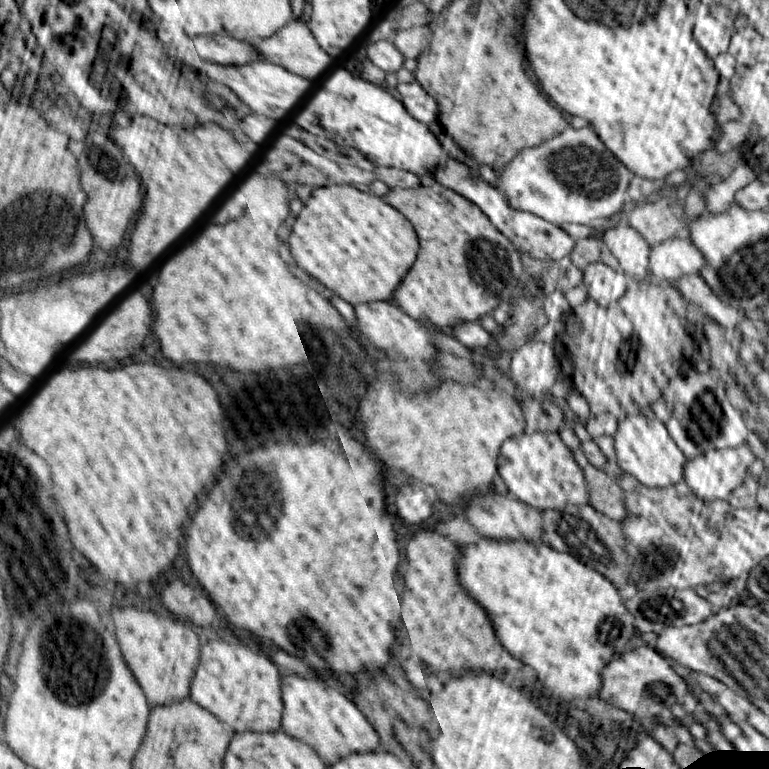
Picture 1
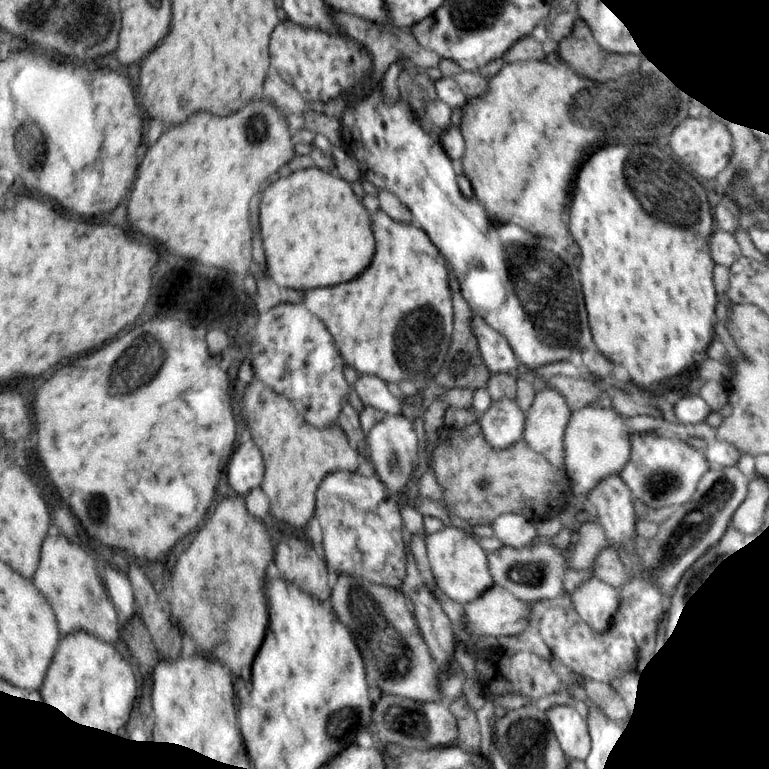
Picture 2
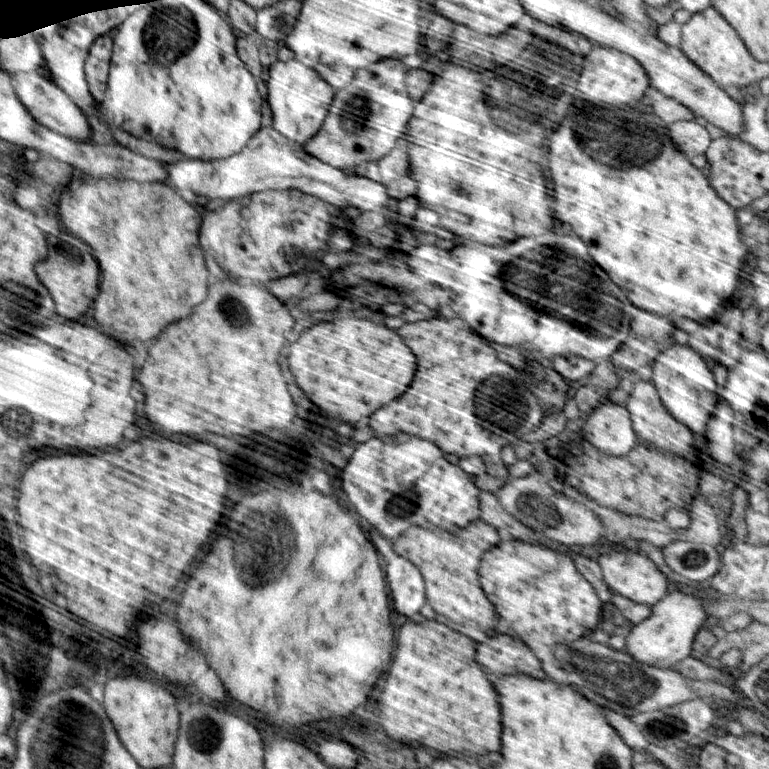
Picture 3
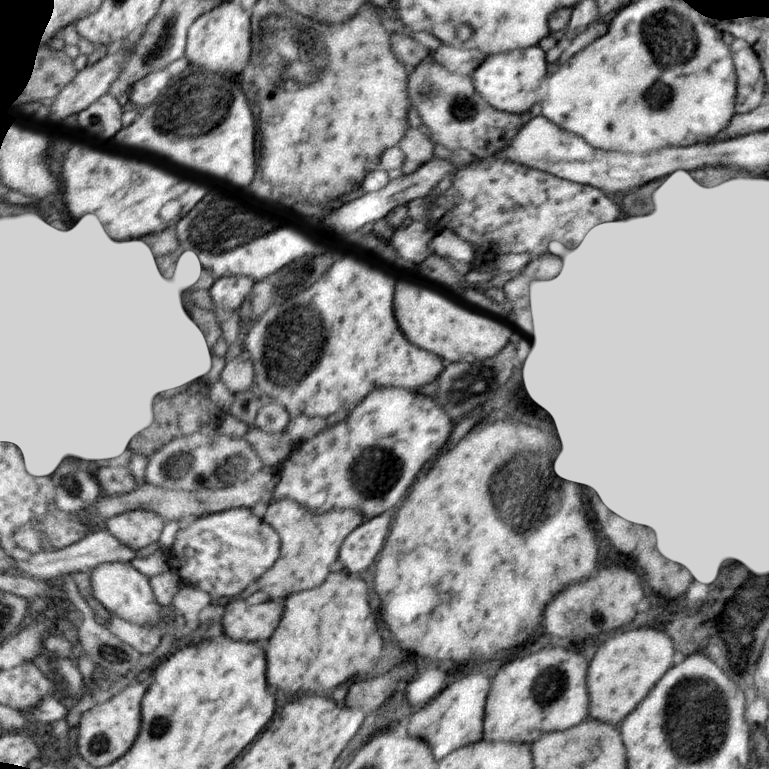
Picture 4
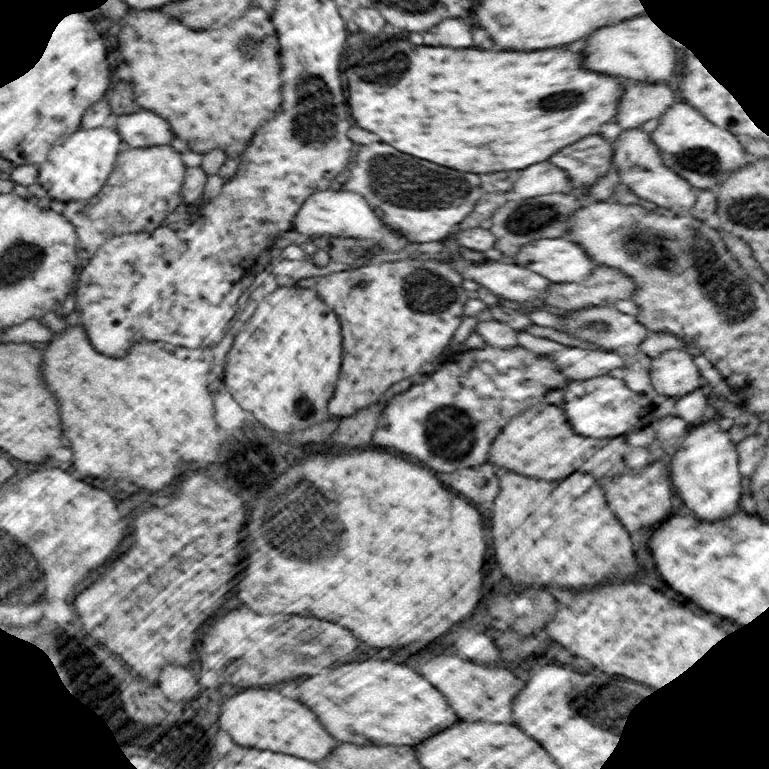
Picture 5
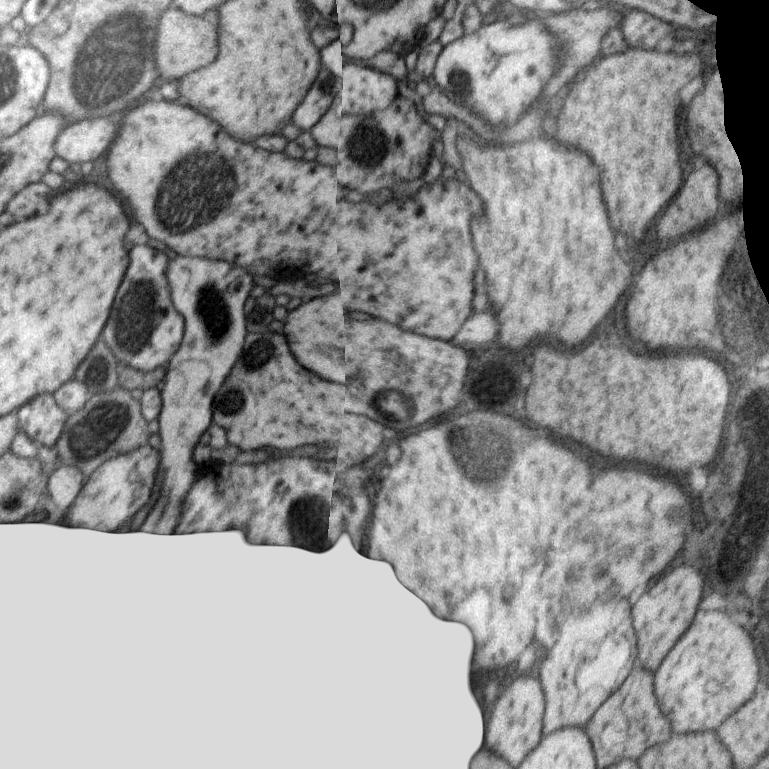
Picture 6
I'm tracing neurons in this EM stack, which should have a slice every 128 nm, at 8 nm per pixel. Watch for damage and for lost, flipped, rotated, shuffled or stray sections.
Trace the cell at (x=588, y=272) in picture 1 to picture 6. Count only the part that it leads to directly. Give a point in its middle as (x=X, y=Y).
(x=116, y=491)

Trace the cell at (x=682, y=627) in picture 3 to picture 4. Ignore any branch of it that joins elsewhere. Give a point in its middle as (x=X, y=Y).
(x=119, y=588)

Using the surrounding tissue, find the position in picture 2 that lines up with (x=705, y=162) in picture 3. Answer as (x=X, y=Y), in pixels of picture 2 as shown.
(x=727, y=271)

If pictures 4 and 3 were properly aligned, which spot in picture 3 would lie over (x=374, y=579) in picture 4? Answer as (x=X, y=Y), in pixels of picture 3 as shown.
(x=394, y=618)

